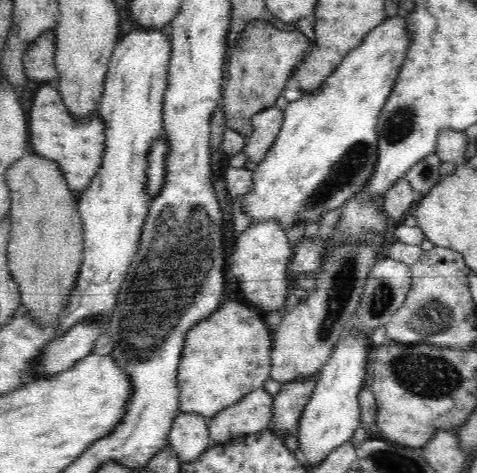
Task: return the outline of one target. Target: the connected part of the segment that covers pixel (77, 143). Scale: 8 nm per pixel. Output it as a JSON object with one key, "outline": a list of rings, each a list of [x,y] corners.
{"outline":[[[46,83],[45,87],[39,87],[39,91],[35,93],[31,109],[29,109],[29,141],[31,143],[28,150],[32,153],[49,161],[56,161],[69,189],[82,191],[89,185],[95,172],[100,168],[105,147],[105,124],[97,111],[91,115],[85,115],[85,117],[70,115],[63,104],[63,98],[57,90],[56,83]]]}

